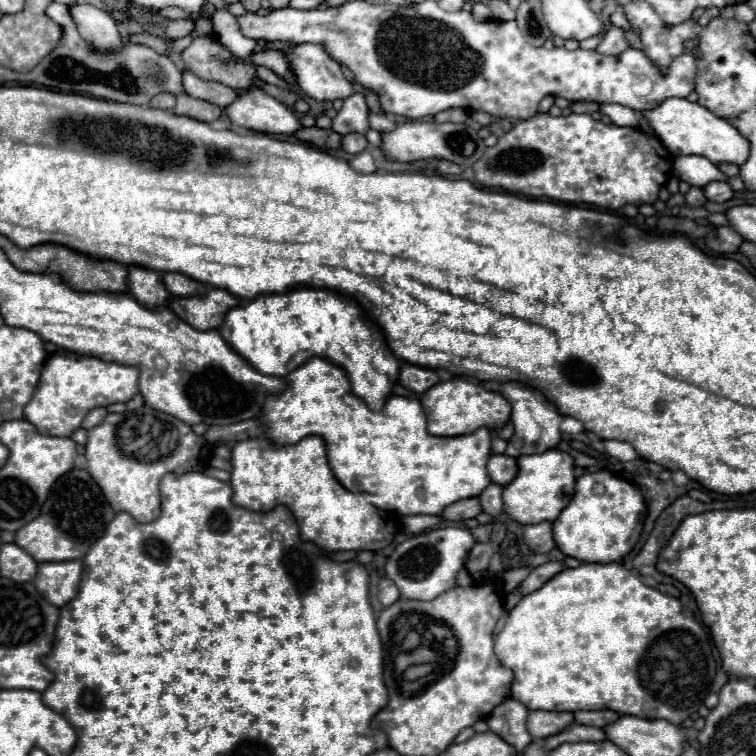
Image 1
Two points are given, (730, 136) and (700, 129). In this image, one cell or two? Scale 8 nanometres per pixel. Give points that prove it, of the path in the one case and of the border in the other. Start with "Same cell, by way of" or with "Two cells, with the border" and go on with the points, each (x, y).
Same cell, by way of (715, 130)

